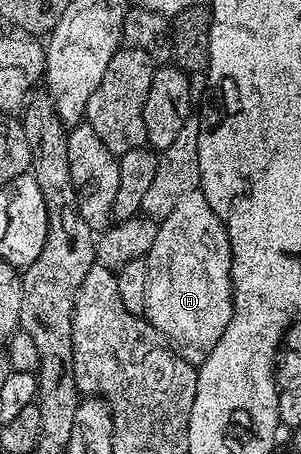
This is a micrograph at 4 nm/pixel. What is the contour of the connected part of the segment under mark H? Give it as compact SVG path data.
M199 190L184 194L176 202L172 214L158 224L156 242L144 257L148 266L148 302L145 319L149 320L192 365L203 364L212 354L212 346L220 342L220 334L228 330L228 322L234 309L232 290L232 254L226 227L220 222L216 210L208 206L208 198Z

